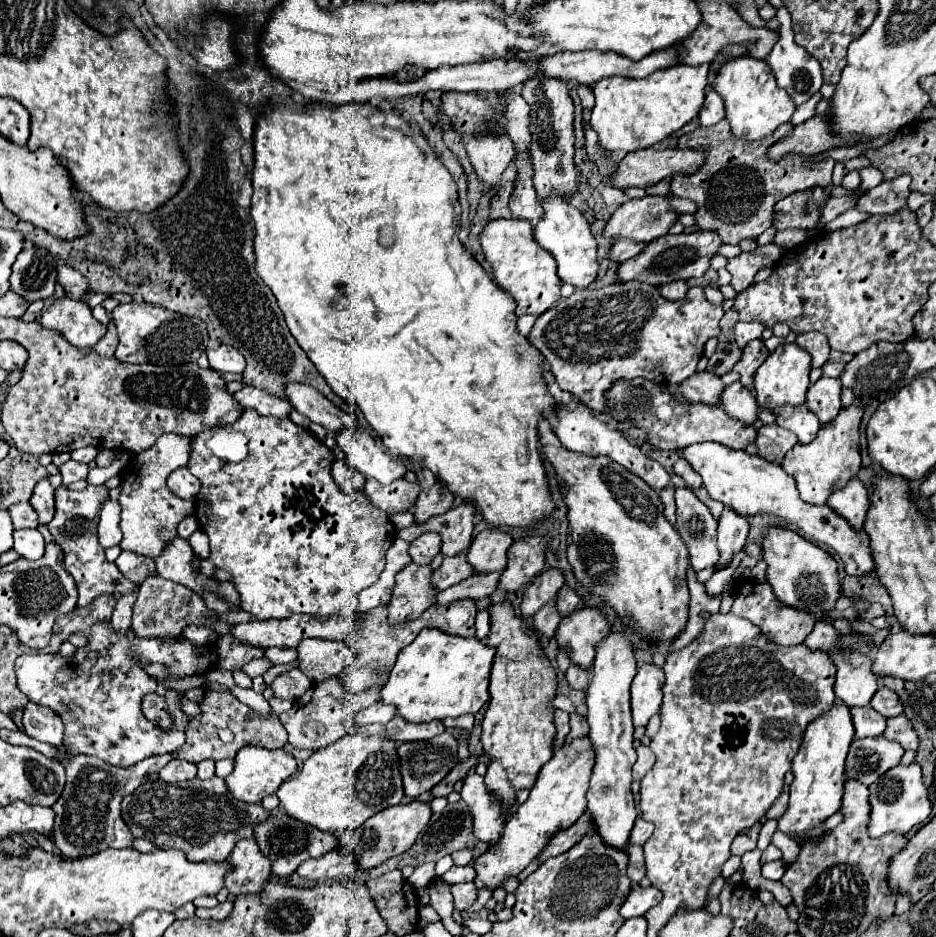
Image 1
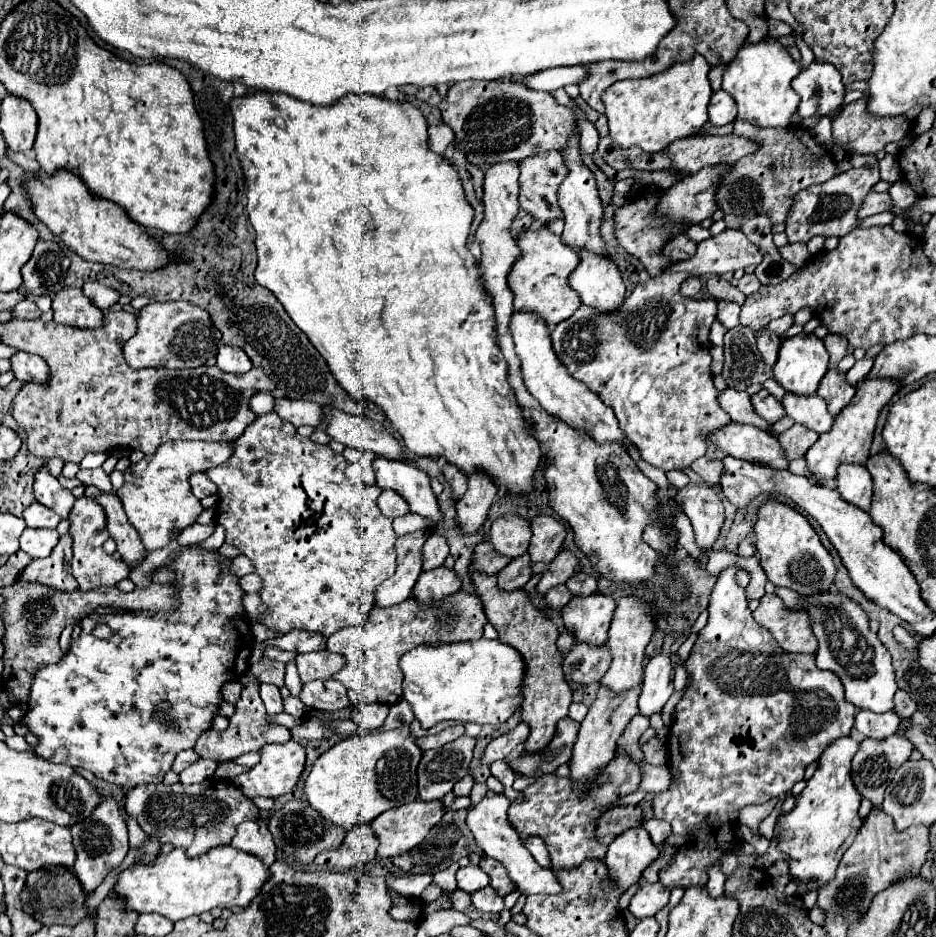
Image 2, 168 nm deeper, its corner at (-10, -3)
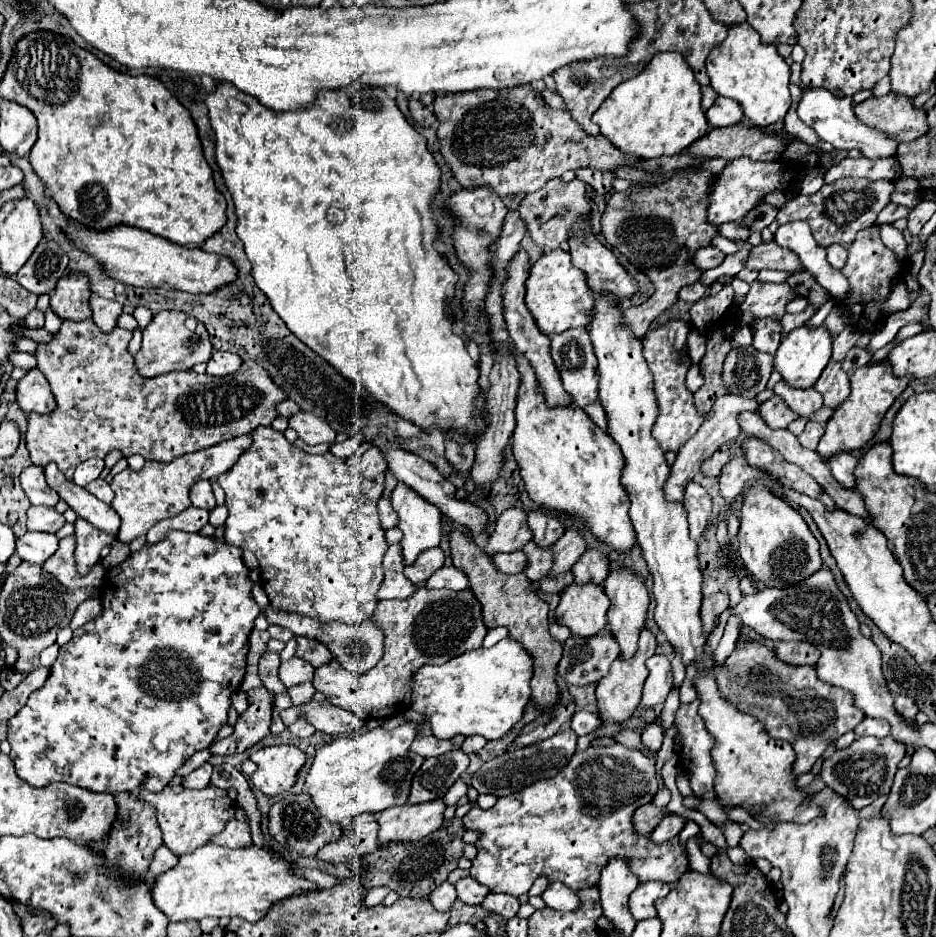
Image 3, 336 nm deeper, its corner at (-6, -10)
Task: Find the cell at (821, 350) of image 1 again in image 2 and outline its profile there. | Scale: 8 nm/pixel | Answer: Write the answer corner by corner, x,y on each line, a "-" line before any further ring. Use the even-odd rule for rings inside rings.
829,333
823,341
825,341
825,347
827,347
829,355
831,355
829,367
835,367
847,355
847,339
839,337
837,333

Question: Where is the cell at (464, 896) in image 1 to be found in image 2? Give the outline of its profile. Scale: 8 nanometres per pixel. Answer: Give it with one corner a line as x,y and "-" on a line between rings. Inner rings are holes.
483,887
483,889
475,891
471,897
473,897
473,905
483,913
501,913
505,907
503,897
499,897
495,893
495,889
491,889
491,887

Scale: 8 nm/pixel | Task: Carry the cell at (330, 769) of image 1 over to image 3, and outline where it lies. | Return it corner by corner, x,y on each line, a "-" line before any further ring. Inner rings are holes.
403,724
393,732
375,728
365,734
343,736
317,750
307,772
307,790
319,812
333,824
349,824
357,814
377,814
389,806
407,804
409,788
423,758
409,750
415,724

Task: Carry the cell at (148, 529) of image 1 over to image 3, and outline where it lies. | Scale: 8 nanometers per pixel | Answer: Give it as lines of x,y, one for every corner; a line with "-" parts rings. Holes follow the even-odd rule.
239,436
235,440
193,452
193,454
183,454
167,464
159,464
155,460
147,460
143,470
135,472
131,468
125,468
117,476
113,476
111,488
115,492
115,498
111,506
115,512
121,516
121,528
119,528
119,540
125,544
131,544
137,536
145,536
159,520
173,518
187,510
191,506
189,500
189,488
199,480
211,480
217,478
219,474
227,472
237,458
245,452
245,448
251,444
251,436

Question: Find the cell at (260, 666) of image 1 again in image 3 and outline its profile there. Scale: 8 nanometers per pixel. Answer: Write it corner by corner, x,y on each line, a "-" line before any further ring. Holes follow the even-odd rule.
267,652
261,656
259,660
259,678
263,682
263,686
273,694
283,694
287,688
283,686
283,682
279,680
279,666
281,666
281,660
279,660
279,654
277,652

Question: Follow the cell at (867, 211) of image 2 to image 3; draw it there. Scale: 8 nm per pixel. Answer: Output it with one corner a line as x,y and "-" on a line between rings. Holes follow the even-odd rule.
889,202
889,204
879,212
877,224
879,224
879,226
881,226
881,224
893,224
895,220
899,220
899,218
903,218
903,216
907,216
907,214
909,214
909,208

